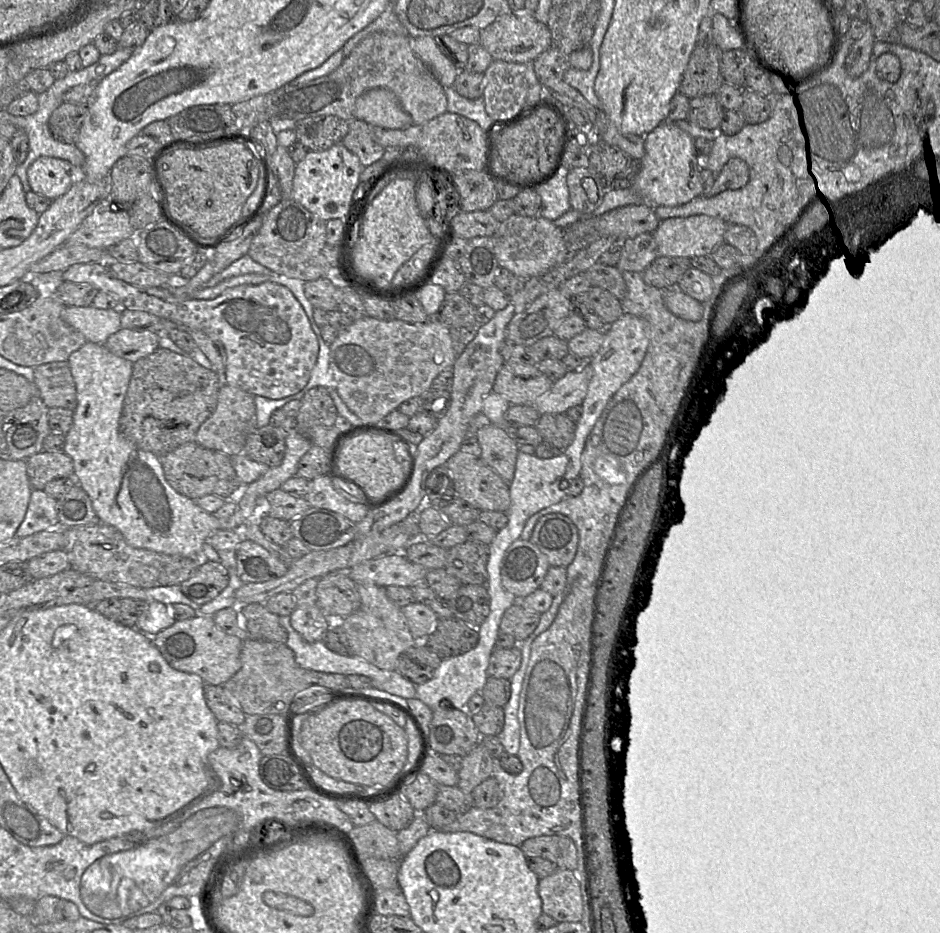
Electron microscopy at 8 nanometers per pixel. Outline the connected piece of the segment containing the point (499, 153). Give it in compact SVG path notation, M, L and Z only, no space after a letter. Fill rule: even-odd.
M541 108L520 123L492 135L490 170L518 184L531 183L547 175L555 164L561 145L562 123L548 108Z

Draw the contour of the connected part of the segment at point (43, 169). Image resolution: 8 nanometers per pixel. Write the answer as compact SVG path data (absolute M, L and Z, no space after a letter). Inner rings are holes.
M41 156L27 169L30 189L49 200L68 191L77 178L77 170L64 159Z

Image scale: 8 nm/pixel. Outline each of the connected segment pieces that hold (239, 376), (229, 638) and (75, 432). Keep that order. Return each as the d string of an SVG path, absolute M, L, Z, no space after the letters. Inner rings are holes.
M88 262L72 265L62 271L62 280L88 283L99 291L111 294L120 308L142 310L191 329L201 330L217 337L226 351L226 366L222 373L225 384L244 390L252 395L269 399L281 399L301 391L308 383L317 361L319 344L309 319L294 294L285 286L266 281L257 285L241 285L227 289L214 299L201 300L178 297L162 287L140 287L117 278L108 262Z
M196 615L190 619L175 621L151 638L172 668L197 674L205 684L222 686L241 668L242 640L220 630L213 616Z
M89 341L74 351L67 361L76 385L77 406L73 413L72 427L65 435L63 451L72 458L75 484L80 485L91 498L98 521L117 528L125 541L134 548L200 560L203 555L203 544L210 535L219 530L240 531L245 524L258 517L263 508L265 495L279 489L286 480L296 476L300 459L312 446L310 440L298 431L289 432L286 435L286 449L281 464L270 467L256 481L244 485L238 494L237 510L228 518L218 519L212 513L203 510L195 500L176 492L169 485L164 476L160 456L138 448L119 432L119 420L133 363L111 353L103 344Z

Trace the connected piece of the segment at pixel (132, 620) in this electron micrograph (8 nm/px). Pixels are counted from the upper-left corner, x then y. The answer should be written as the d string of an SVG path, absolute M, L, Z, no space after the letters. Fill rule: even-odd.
M108 598L93 605L93 609L104 617L127 627L136 627L147 601L132 598Z

